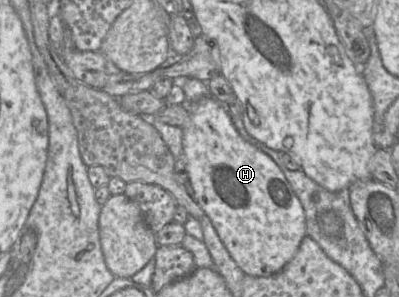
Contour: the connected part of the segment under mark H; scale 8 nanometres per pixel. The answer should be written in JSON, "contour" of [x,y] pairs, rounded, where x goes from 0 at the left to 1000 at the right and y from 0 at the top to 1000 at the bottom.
{"contour":[[[534,323],[466,350],[474,397],[459,431],[459,525],[486,670],[524,731],[581,872],[614,926],[659,933],[702,916],[737,865],[767,795],[764,721],[749,667],[697,556],[622,481],[594,441],[574,364]]]}

